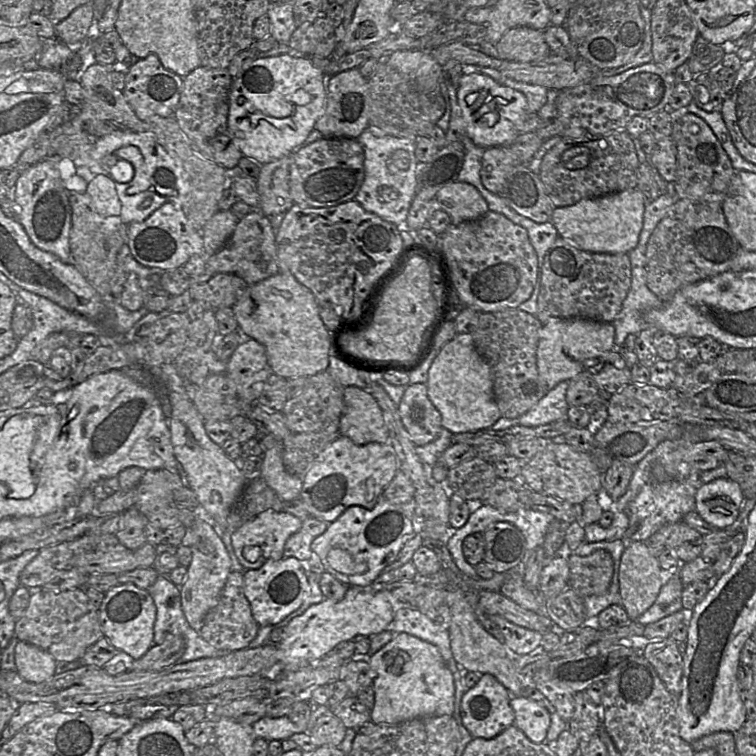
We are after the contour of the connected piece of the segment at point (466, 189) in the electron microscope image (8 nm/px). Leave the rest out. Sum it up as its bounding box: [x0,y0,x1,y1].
[436,181,488,224]

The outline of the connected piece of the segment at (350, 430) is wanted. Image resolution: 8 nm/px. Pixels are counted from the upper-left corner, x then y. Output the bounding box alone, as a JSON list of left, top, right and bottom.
[340,386,389,445]

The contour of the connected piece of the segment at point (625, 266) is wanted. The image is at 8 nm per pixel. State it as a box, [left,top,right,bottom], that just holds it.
[536,236,631,325]

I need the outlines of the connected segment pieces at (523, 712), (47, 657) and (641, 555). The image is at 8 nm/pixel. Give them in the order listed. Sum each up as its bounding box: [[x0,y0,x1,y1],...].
[[510,697,551,743],[15,641,56,683],[618,541,666,621]]

